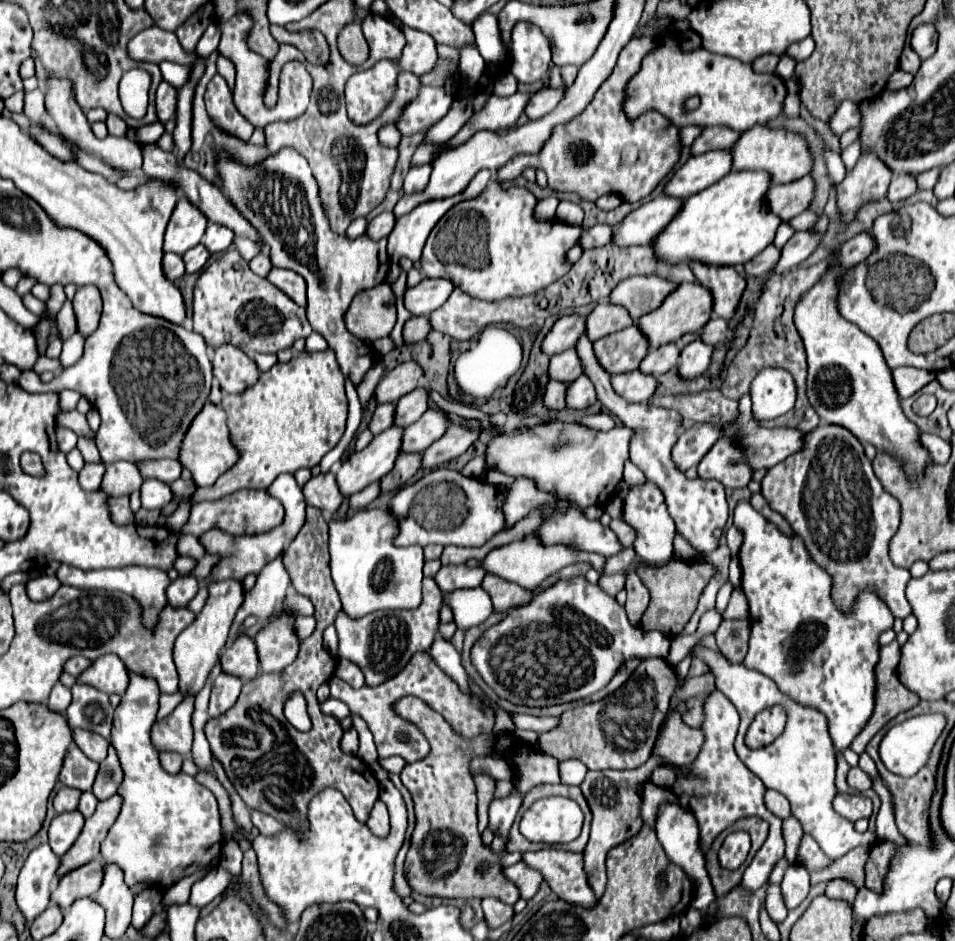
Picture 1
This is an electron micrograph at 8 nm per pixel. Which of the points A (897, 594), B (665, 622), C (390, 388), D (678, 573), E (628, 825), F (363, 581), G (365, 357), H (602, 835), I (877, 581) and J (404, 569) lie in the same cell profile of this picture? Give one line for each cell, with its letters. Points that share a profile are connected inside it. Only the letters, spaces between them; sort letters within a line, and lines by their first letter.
A I
B D
C
E H
F J
G

